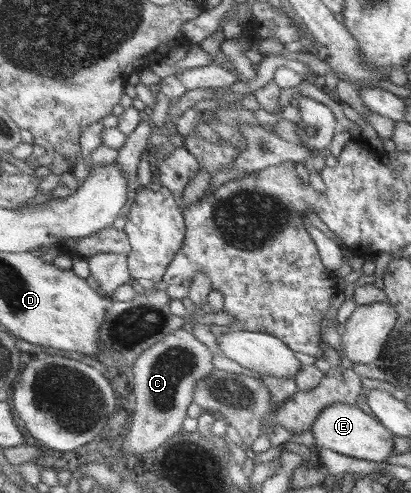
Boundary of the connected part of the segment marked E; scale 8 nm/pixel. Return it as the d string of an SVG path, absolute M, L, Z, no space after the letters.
M332 403L319 412L309 427L315 447L330 449L335 453L373 463L384 462L393 452L393 435L374 417L345 403Z

